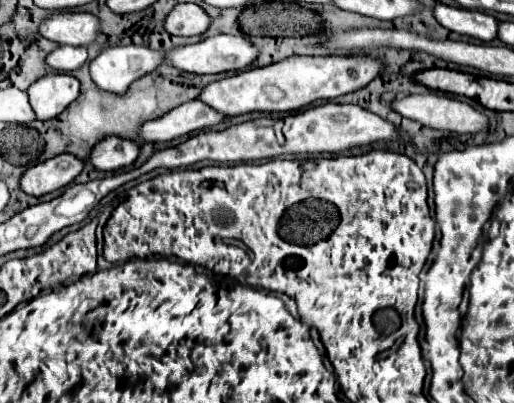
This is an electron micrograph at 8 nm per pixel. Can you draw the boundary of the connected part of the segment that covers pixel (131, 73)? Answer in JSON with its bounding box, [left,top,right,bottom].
[90,45,164,95]

